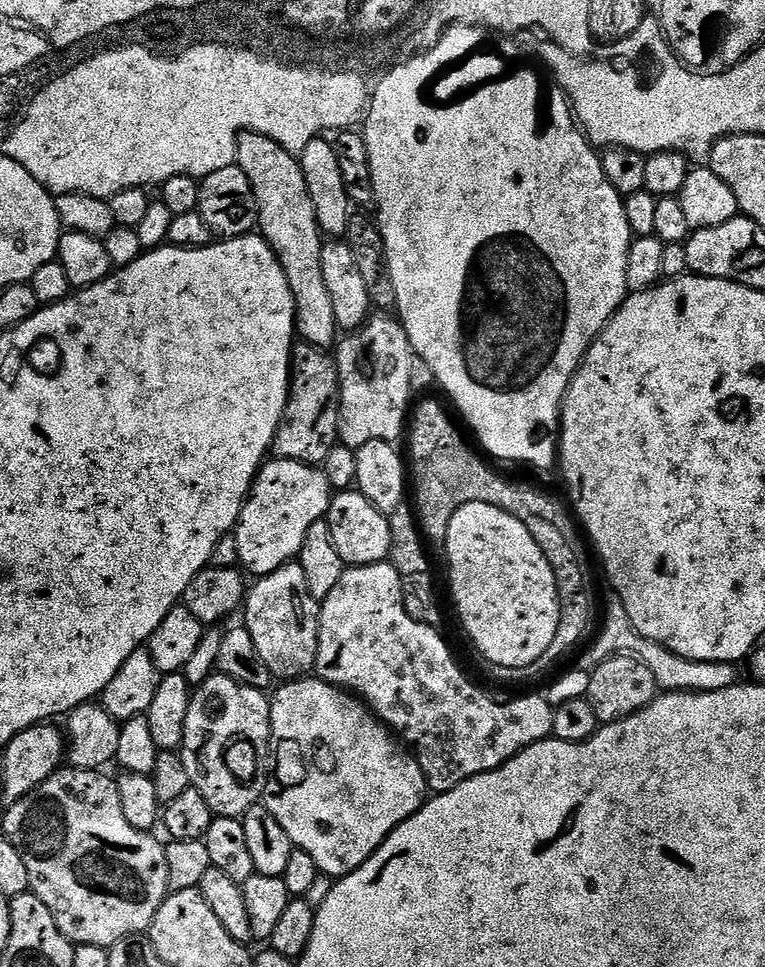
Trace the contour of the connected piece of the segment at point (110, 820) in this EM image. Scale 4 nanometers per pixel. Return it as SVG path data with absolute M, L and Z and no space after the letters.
M61 767L33 792L8 806L3 835L22 854L30 874L30 891L46 902L64 937L73 945L93 944L109 949L119 940L147 933L170 889L165 845L159 844L152 832L139 832L126 822L116 780L104 775L108 774L91 768Z

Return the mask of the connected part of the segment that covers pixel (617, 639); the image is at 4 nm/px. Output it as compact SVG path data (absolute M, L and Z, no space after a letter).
M612 598L612 601L604 608L604 629L600 632L600 637L592 644L592 649L588 652L593 665L606 662L611 656L633 656L636 660L641 660L654 674L657 689L665 693L670 692L717 692L726 690L737 683L738 670L736 664L723 664L722 662L694 662L686 660L666 650L658 642L650 642L630 622L630 614L626 614L626 606L618 598Z

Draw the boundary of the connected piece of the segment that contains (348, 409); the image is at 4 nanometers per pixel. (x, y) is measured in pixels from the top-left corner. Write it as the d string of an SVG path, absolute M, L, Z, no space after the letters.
M376 314L363 328L357 328L339 341L334 348L336 369L340 375L340 434L339 443L353 450L366 446L366 442L379 440L399 441L405 435L406 421L410 416L408 399L414 396L410 386L410 362L414 355L412 343L399 319L388 314Z

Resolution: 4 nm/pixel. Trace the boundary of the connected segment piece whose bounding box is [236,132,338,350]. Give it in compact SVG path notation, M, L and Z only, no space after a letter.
M241 132L236 139L236 163L240 165L242 174L250 178L250 186L254 190L259 235L274 250L286 274L286 282L290 284L290 294L296 304L299 339L321 350L331 349L337 343L338 329L334 306L330 306L330 294L326 294L326 281L322 278L320 255L325 241L316 221L310 190L306 190L306 178L300 169L299 159L262 134Z

